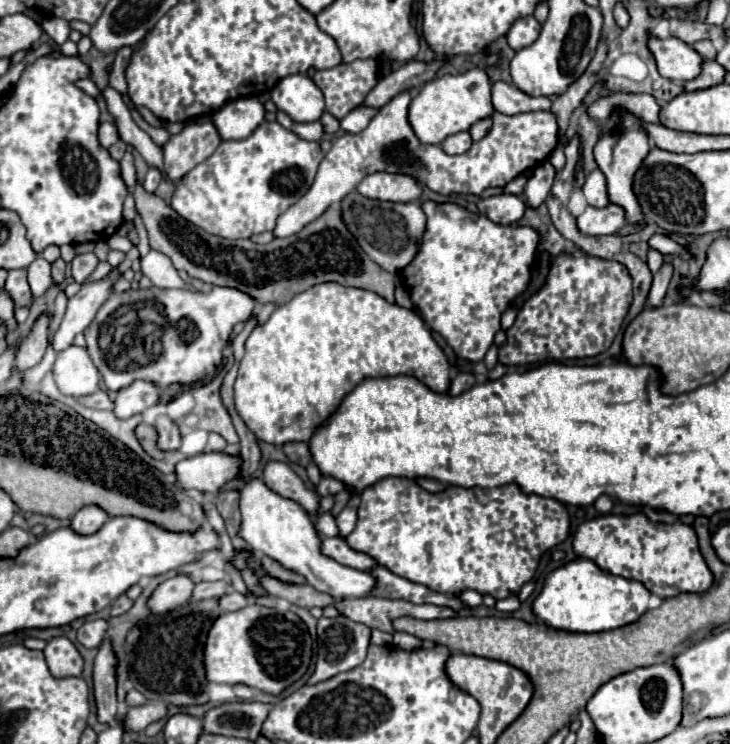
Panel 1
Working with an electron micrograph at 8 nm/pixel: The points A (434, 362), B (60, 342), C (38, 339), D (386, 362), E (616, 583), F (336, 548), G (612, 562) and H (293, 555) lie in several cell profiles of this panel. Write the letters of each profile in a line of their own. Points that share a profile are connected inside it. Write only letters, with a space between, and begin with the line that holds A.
A D
B
C
E
F
G
H

